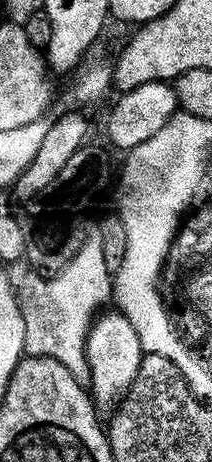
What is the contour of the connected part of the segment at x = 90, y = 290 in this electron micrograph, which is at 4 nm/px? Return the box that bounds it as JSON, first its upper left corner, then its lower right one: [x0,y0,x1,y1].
[19,230,114,381]

